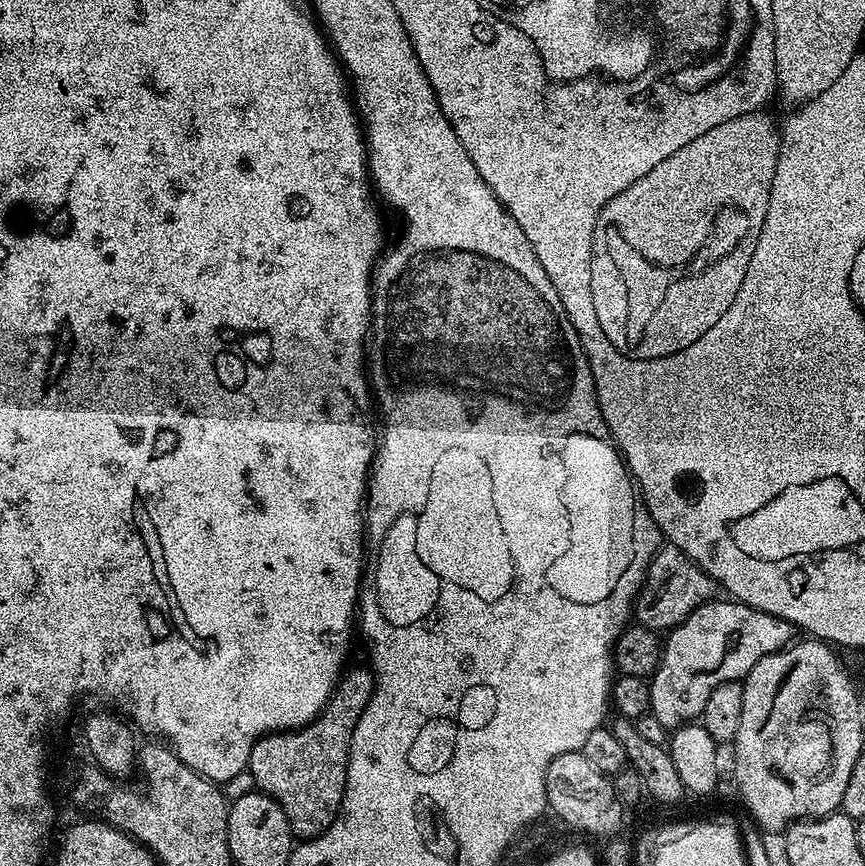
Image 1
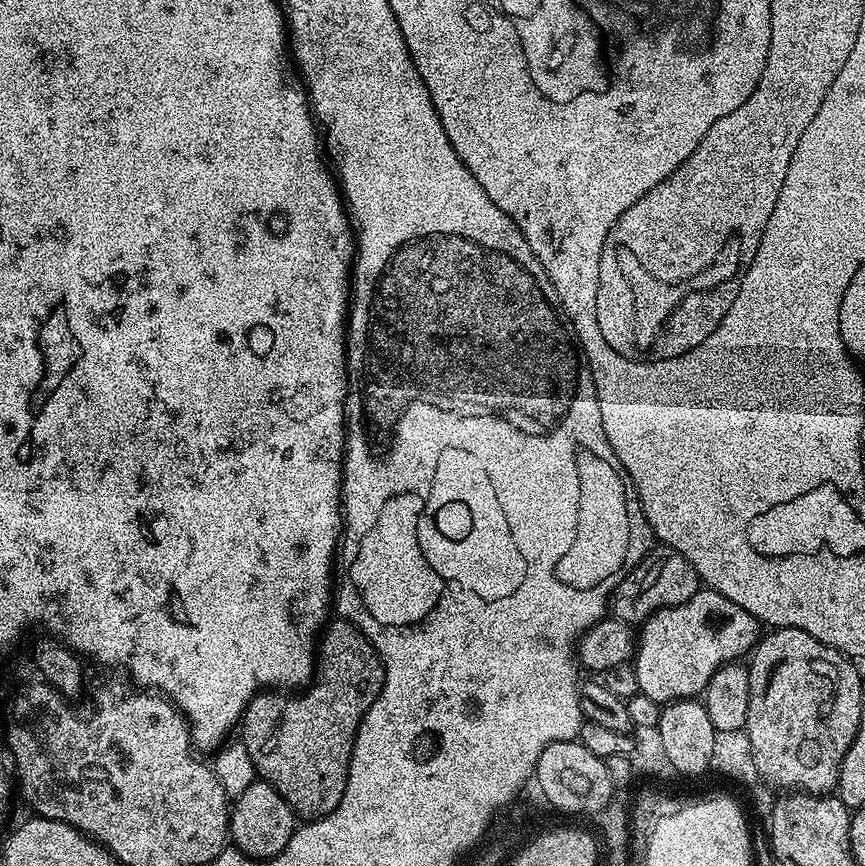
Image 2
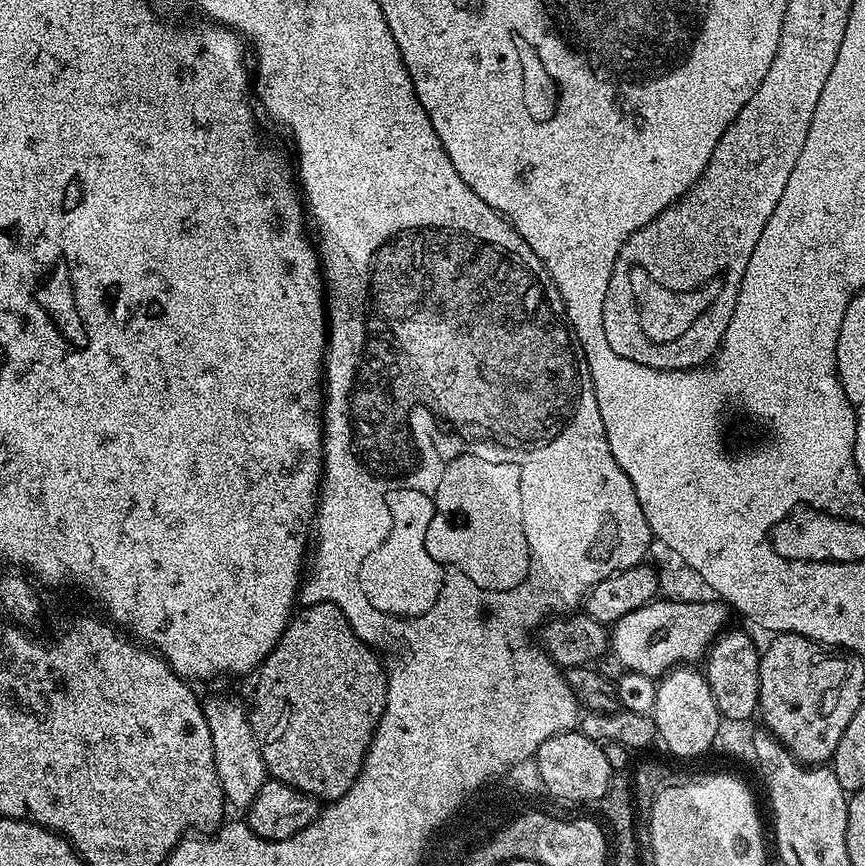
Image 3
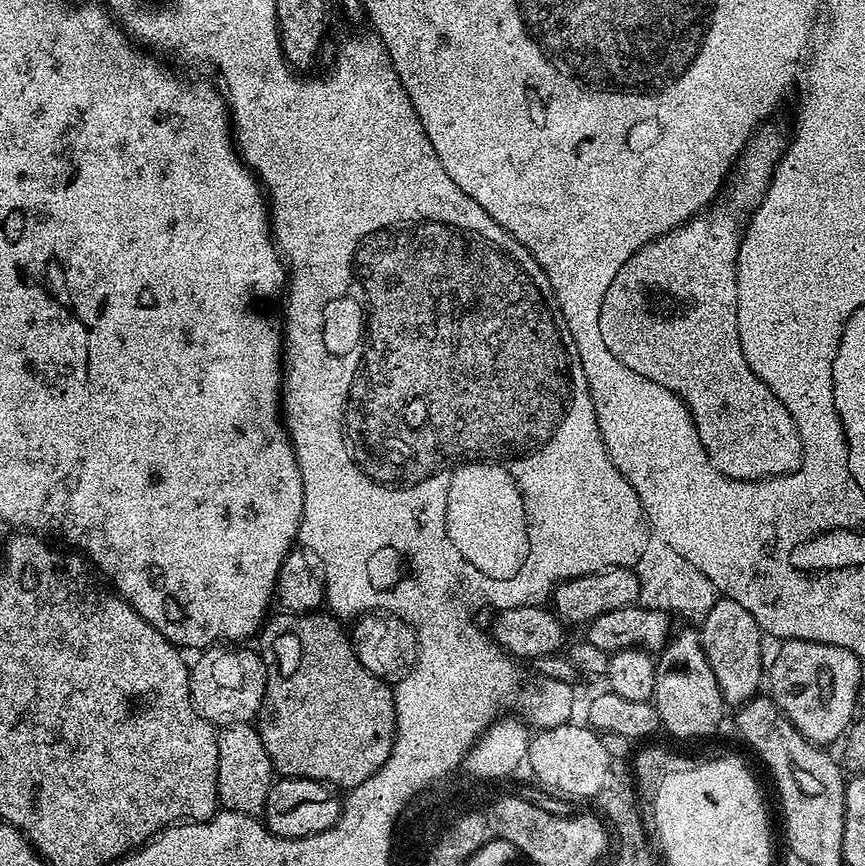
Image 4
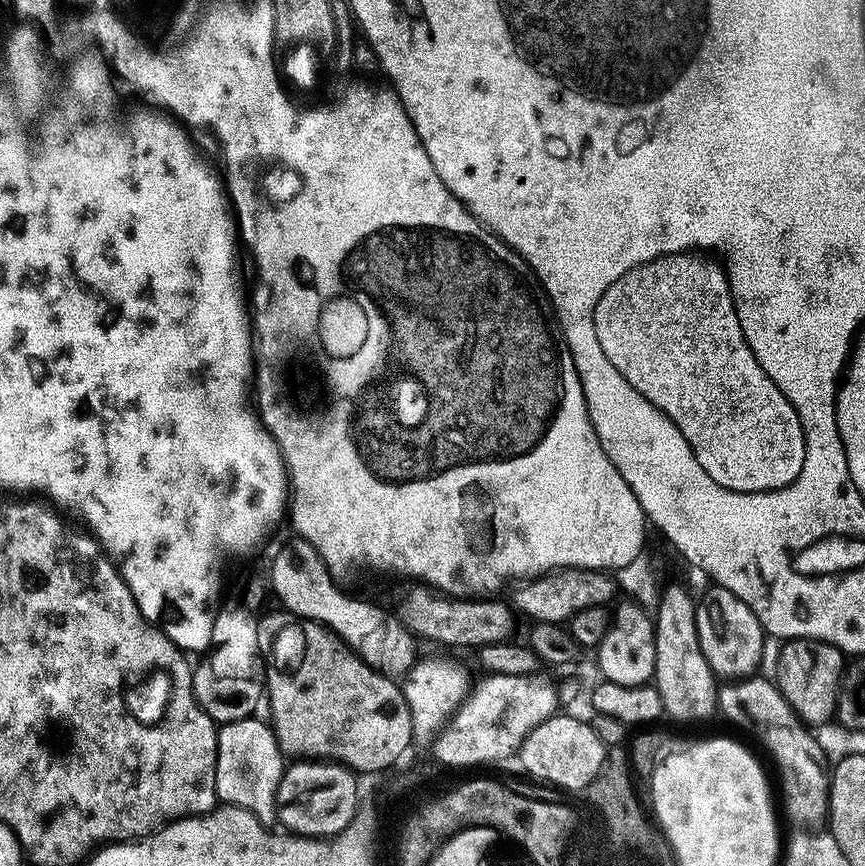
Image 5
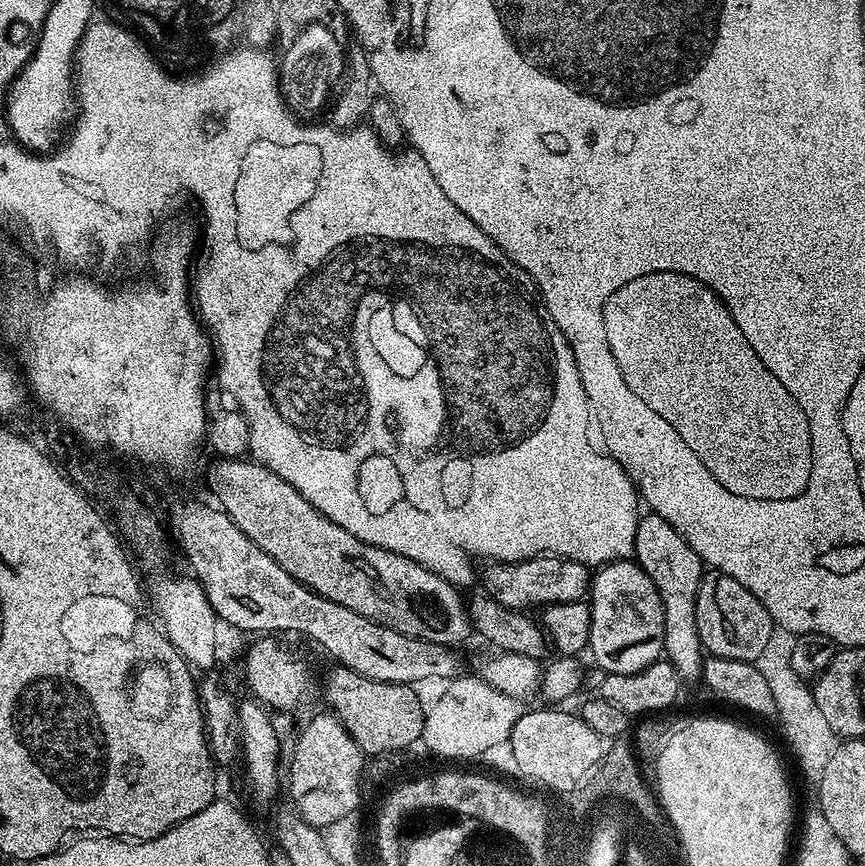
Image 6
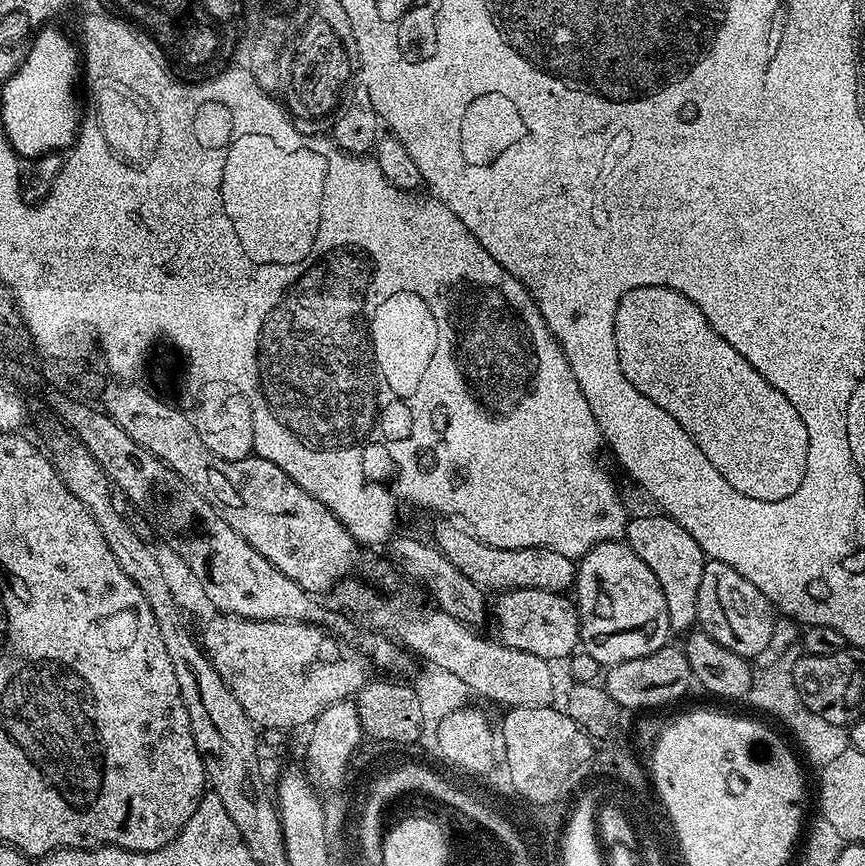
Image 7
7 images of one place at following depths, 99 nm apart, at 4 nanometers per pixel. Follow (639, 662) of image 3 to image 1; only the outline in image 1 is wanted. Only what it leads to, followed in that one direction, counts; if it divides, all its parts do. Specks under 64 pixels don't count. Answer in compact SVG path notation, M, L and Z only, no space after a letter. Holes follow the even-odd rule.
M713 598L707 604L698 606L679 624L671 629L668 636L663 637L660 648L660 659L656 661L656 670L650 677L650 713L662 724L665 730L675 730L682 724L703 717L706 698L718 686L731 680L743 681L749 670L766 654L778 652L793 643L794 626L769 612L756 612L750 606L739 603L731 598Z

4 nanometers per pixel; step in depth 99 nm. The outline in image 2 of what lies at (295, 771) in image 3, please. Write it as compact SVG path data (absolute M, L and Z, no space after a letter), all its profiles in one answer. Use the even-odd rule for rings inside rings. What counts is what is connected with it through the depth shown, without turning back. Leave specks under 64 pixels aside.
M332 618L319 637L314 675L307 687L295 694L284 690L265 690L248 703L238 733L253 762L255 775L274 786L301 821L321 820L336 809L338 802L342 802L358 726L366 710L370 710L372 703L379 698L384 688L384 677L384 663L364 633L346 619Z

